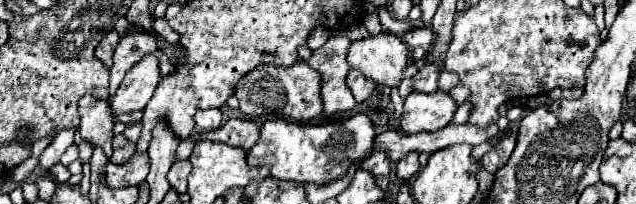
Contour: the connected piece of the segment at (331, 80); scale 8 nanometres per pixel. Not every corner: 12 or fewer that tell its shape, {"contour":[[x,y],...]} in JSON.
{"contour":[[335,33],[307,61],[323,75],[325,115],[357,105],[345,77],[351,39]]}

